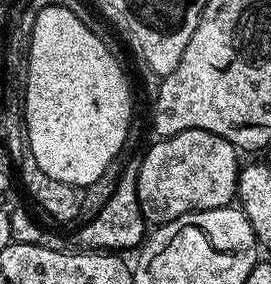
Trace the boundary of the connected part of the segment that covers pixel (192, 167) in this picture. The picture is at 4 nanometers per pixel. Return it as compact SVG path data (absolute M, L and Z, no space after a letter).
M187 130L169 138L160 138L139 159L140 175L136 181L138 204L148 224L173 222L179 214L194 210L213 210L233 205L236 182L242 162L236 159L237 147L222 136L205 130Z

